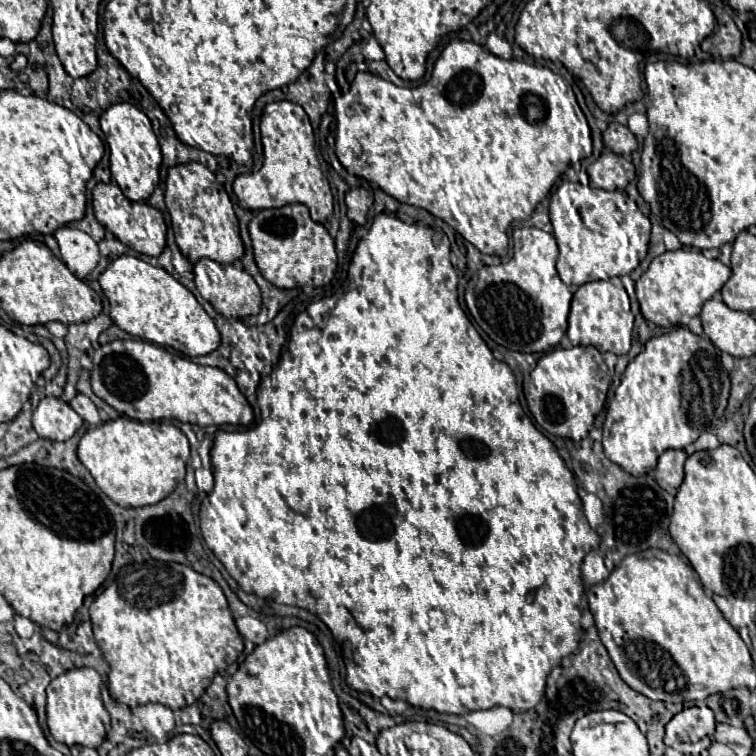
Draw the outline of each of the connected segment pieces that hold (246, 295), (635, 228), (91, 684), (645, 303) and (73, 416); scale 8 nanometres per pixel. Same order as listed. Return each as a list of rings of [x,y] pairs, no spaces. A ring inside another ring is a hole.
[[[200,259],[194,265],[194,283],[202,299],[208,301],[214,307],[214,311],[224,317],[242,319],[246,315],[256,315],[260,311],[260,289],[256,281],[248,273],[244,273],[244,269],[236,269],[234,265],[220,265],[210,259]]]
[[[566,181],[552,193],[550,221],[560,249],[556,269],[570,287],[628,275],[646,257],[650,221],[624,191],[592,191],[580,183]]]
[[[90,667],[70,669],[50,681],[50,685],[46,687],[46,715],[48,729],[58,743],[66,743],[68,747],[84,745],[96,749],[104,741],[110,729],[108,727],[110,717],[100,697],[100,685],[102,685],[100,673]]]
[[[676,249],[666,251],[652,259],[650,267],[642,273],[640,281],[644,285],[644,297],[640,301],[640,311],[646,321],[670,329],[686,327],[692,317],[702,311],[704,301],[712,299],[716,291],[730,277],[730,267],[722,265],[718,259],[708,259],[696,249]]]
[[[42,397],[32,415],[32,425],[36,433],[44,439],[66,441],[70,439],[78,427],[82,427],[82,417],[62,399]]]

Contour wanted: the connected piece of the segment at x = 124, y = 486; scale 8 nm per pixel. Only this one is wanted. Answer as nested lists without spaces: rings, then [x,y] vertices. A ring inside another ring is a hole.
[[[128,417],[88,429],[78,443],[78,459],[90,471],[96,485],[120,507],[154,505],[168,497],[186,475],[190,445],[172,423],[140,423]]]

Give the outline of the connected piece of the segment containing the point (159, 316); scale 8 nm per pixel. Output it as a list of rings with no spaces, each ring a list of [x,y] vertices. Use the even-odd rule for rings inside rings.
[[[122,255],[98,277],[110,301],[112,321],[126,333],[180,351],[188,357],[208,355],[220,345],[220,333],[196,297],[162,267],[148,265],[134,255]]]

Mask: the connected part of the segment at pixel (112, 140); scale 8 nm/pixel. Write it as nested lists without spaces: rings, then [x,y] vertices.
[[[116,103],[100,115],[100,127],[110,149],[110,173],[114,183],[122,189],[126,199],[146,201],[158,185],[158,171],[162,164],[161,149],[148,117],[132,103]]]

